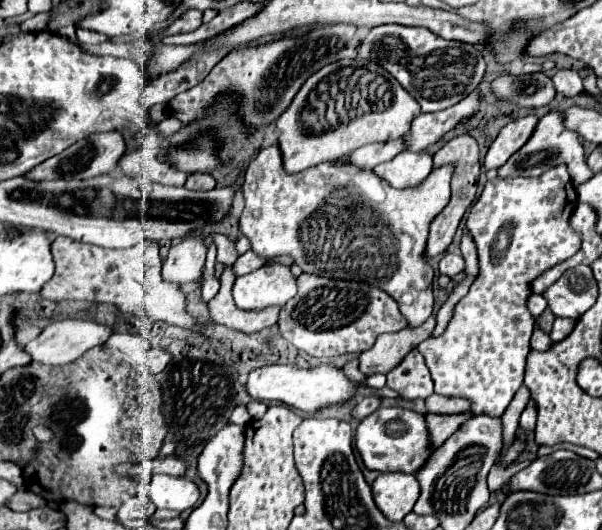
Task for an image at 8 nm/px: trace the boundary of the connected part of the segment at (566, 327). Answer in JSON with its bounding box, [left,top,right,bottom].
[551,319,575,343]

